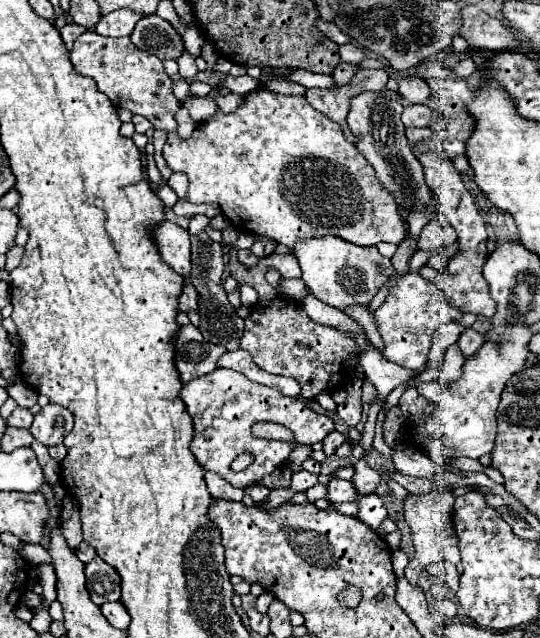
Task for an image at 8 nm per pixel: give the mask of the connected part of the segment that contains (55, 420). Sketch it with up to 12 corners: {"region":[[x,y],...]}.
{"region":[[59,404],[35,414],[31,434],[57,446],[73,428],[73,416]]}

